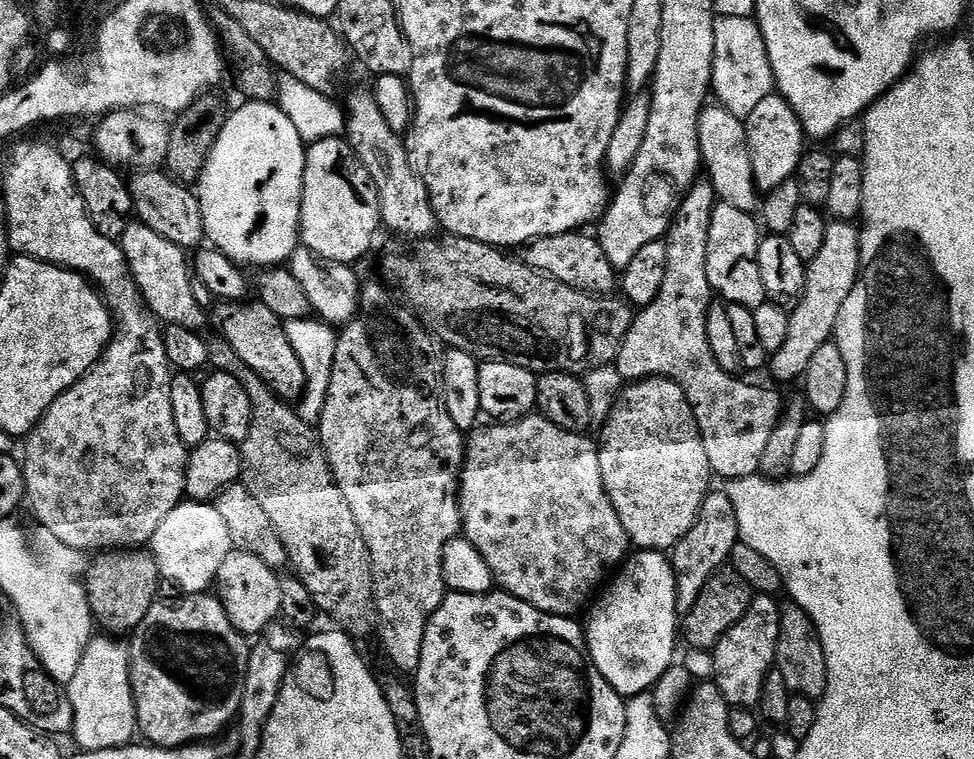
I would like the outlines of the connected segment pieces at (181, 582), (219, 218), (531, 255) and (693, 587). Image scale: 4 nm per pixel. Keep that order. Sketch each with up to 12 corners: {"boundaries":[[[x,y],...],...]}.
{"boundaries":[[[185,499],[150,545],[184,594],[216,584],[233,551],[215,503]],[[276,102],[229,115],[198,195],[245,269],[300,244],[306,142]],[[595,235],[531,240],[523,263],[594,296],[615,293],[617,269]],[[709,491],[670,552],[677,613],[729,563],[739,538],[727,491]]]}

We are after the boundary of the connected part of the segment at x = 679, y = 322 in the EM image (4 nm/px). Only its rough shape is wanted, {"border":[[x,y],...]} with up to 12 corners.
{"border":[[696,182],[666,233],[657,297],[633,315],[621,381],[686,394],[724,482],[757,475],[784,400],[706,342],[710,214]]}

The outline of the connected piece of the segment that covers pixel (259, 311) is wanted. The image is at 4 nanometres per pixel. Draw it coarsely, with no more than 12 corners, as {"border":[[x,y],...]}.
{"border":[[224,302],[223,342],[285,402],[304,371],[285,321],[259,302]]}

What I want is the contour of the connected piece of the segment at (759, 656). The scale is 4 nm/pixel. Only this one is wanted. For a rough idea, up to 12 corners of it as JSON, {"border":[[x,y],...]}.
{"border":[[753,595],[711,649],[732,708],[755,709],[778,646],[781,605]]}

